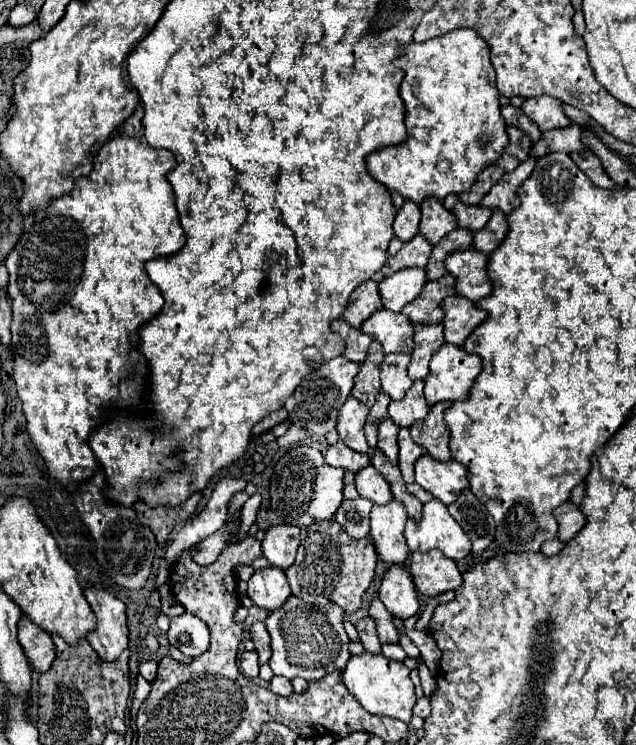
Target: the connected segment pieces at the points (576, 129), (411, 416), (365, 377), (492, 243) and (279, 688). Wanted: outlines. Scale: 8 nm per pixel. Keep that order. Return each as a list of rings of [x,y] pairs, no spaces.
[[[569,124],[565,128],[555,128],[541,132],[541,138],[533,144],[531,154],[533,156],[545,156],[547,152],[581,152],[581,126]]]
[[[415,380],[403,400],[389,404],[389,416],[401,428],[409,428],[415,420],[421,420],[423,416],[427,416],[427,412],[429,412],[429,406],[423,396],[423,380]]]
[[[373,340],[365,362],[361,364],[359,374],[355,376],[355,386],[353,386],[353,396],[363,402],[365,406],[373,406],[375,398],[381,390],[381,382],[379,382],[379,372],[381,372],[381,362],[383,362],[385,354],[383,354],[383,346]]]
[[[495,208],[491,220],[487,222],[487,226],[485,226],[483,230],[475,232],[473,246],[475,246],[475,250],[479,250],[479,252],[491,254],[491,252],[505,240],[507,232],[509,232],[507,216],[505,216],[503,212],[499,212],[499,208]]]
[[[273,676],[271,678],[271,692],[279,694],[279,696],[289,696],[293,692],[293,686],[291,686],[291,682],[287,678]]]

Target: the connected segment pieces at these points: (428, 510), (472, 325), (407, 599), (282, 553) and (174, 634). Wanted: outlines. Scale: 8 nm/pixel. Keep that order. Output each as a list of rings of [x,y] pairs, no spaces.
[[[437,498],[423,504],[421,522],[407,518],[405,540],[409,552],[429,552],[431,548],[437,548],[453,560],[461,560],[471,552],[469,538],[451,518],[447,506],[443,506]]]
[[[451,296],[443,302],[445,318],[445,342],[463,346],[467,336],[487,318],[487,312],[481,310],[475,302],[463,296]]]
[[[395,564],[385,572],[379,586],[379,600],[393,616],[401,620],[417,614],[417,590],[409,570],[403,564]]]
[[[275,524],[265,530],[265,538],[261,542],[263,556],[283,570],[287,570],[299,548],[299,528],[293,524]]]
[[[191,612],[171,618],[167,638],[169,644],[179,648],[185,656],[193,656],[193,658],[201,656],[209,648],[207,624]]]

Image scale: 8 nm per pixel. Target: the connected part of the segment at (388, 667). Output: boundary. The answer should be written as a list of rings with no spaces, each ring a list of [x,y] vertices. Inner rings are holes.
[[[363,652],[359,656],[351,656],[345,674],[343,674],[345,686],[353,692],[353,696],[361,702],[361,706],[371,712],[371,714],[379,714],[379,716],[391,716],[397,718],[405,724],[409,724],[411,716],[413,716],[413,706],[417,702],[415,692],[413,692],[413,682],[409,678],[409,668],[403,662],[385,658],[383,654],[371,654],[371,652]]]

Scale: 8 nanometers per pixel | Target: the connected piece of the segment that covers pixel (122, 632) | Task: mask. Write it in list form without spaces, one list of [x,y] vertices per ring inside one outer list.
[[[87,586],[85,598],[97,616],[97,626],[87,634],[87,642],[103,660],[117,660],[127,648],[125,604],[105,588],[97,586]]]

